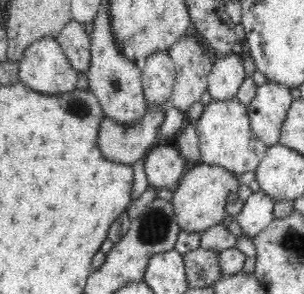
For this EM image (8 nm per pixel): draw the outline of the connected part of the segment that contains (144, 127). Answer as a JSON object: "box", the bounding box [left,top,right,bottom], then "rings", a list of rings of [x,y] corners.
{"box":[97,105,163,166],"rings":[[[163,105],[147,107],[145,116],[143,116],[139,122],[131,124],[131,126],[120,124],[120,122],[105,117],[100,122],[99,134],[97,134],[97,147],[99,147],[101,155],[105,156],[107,161],[131,166],[153,147],[158,145],[158,140],[161,139],[159,138],[158,128],[163,119]]]}

